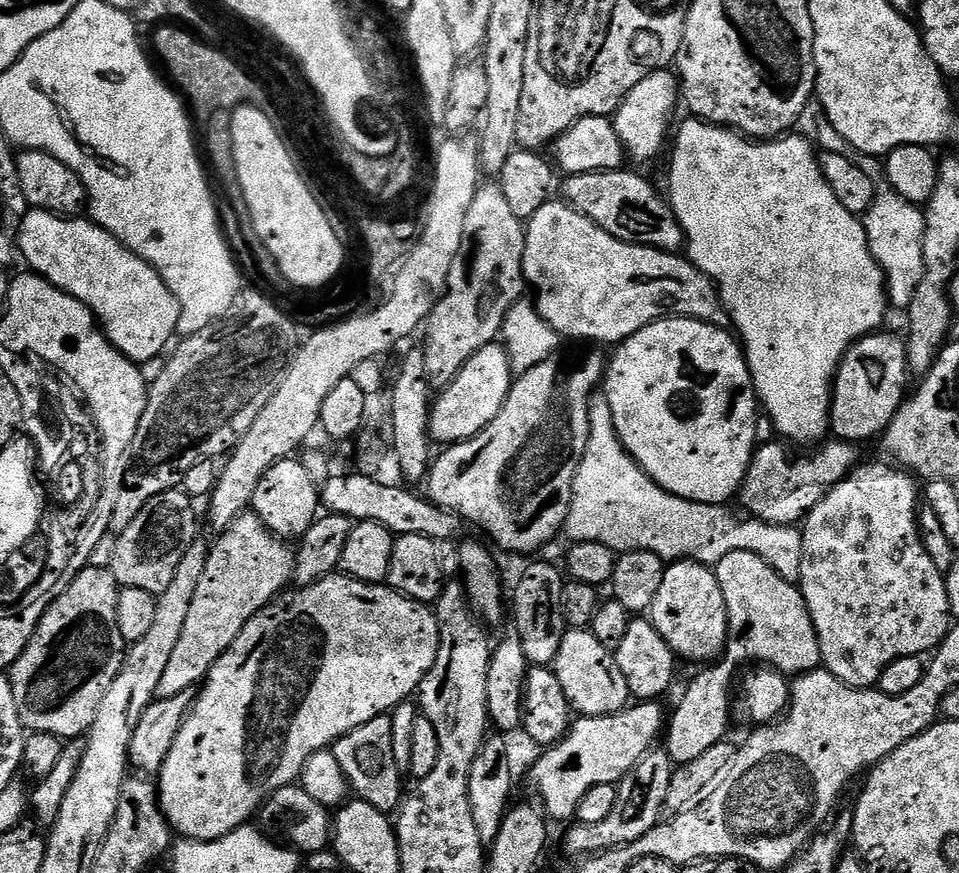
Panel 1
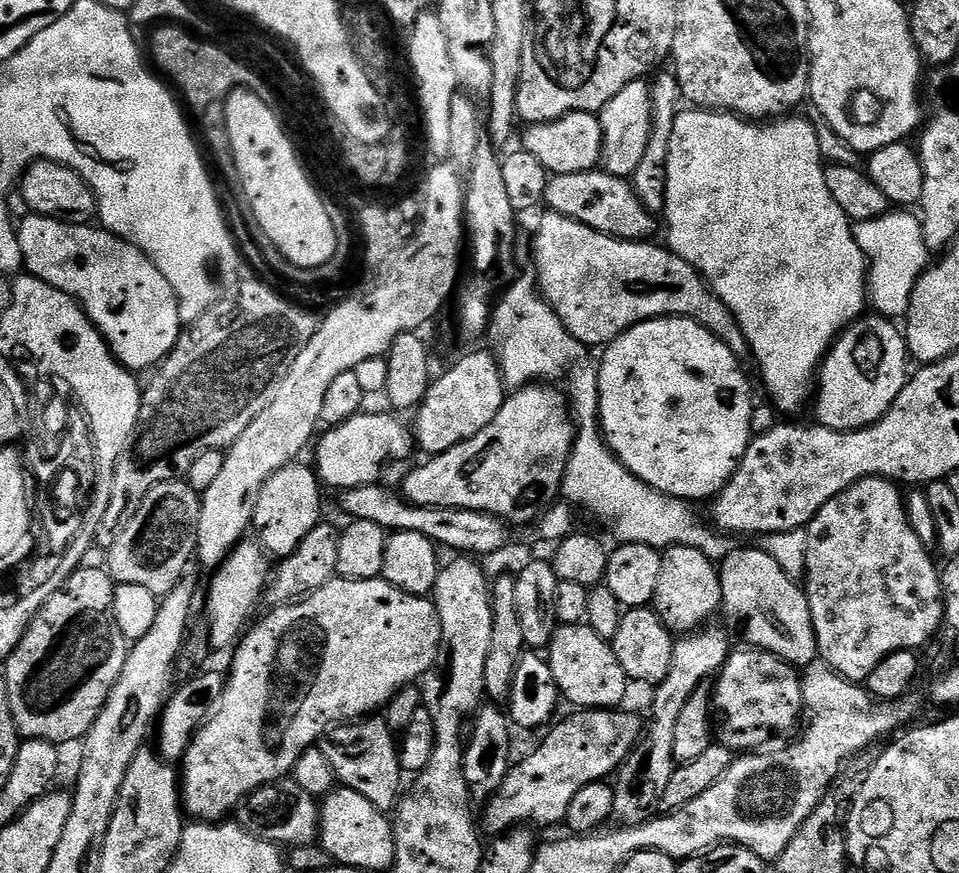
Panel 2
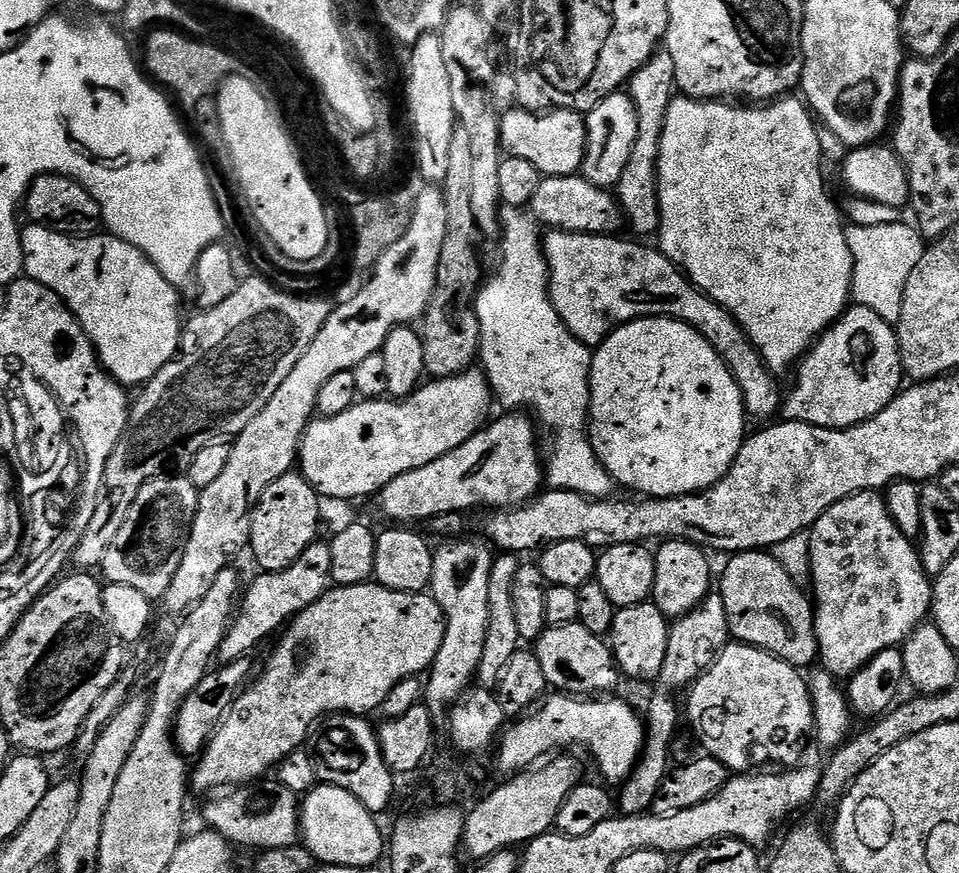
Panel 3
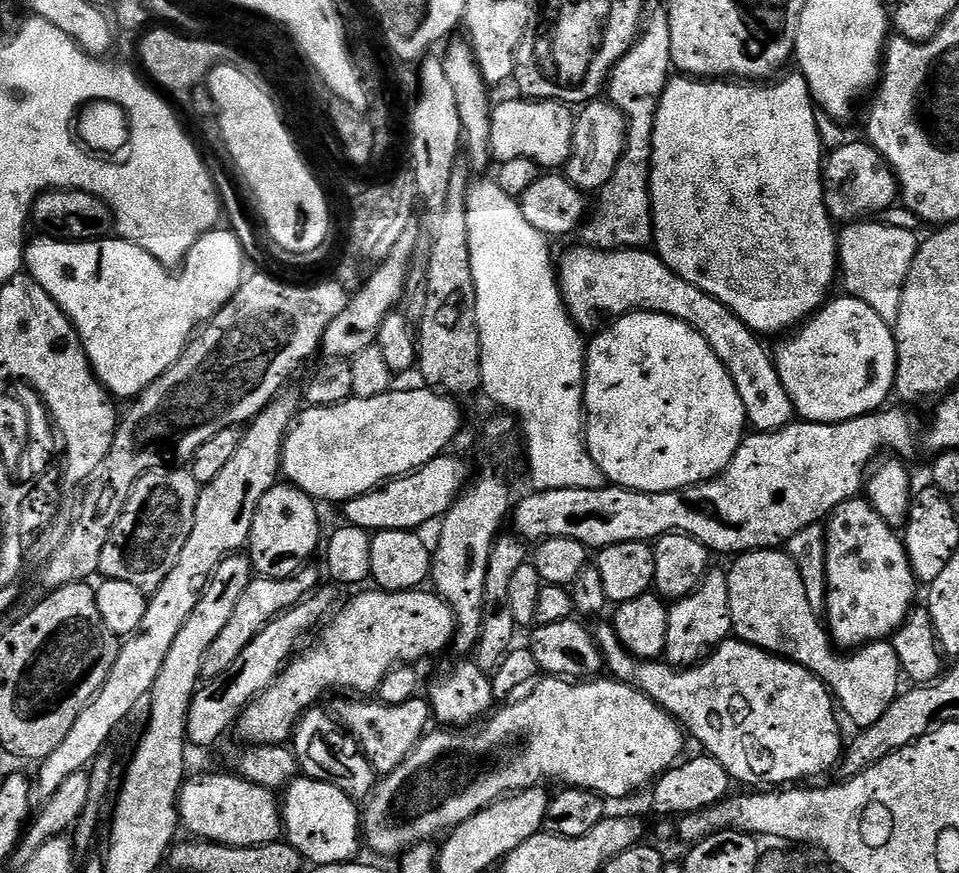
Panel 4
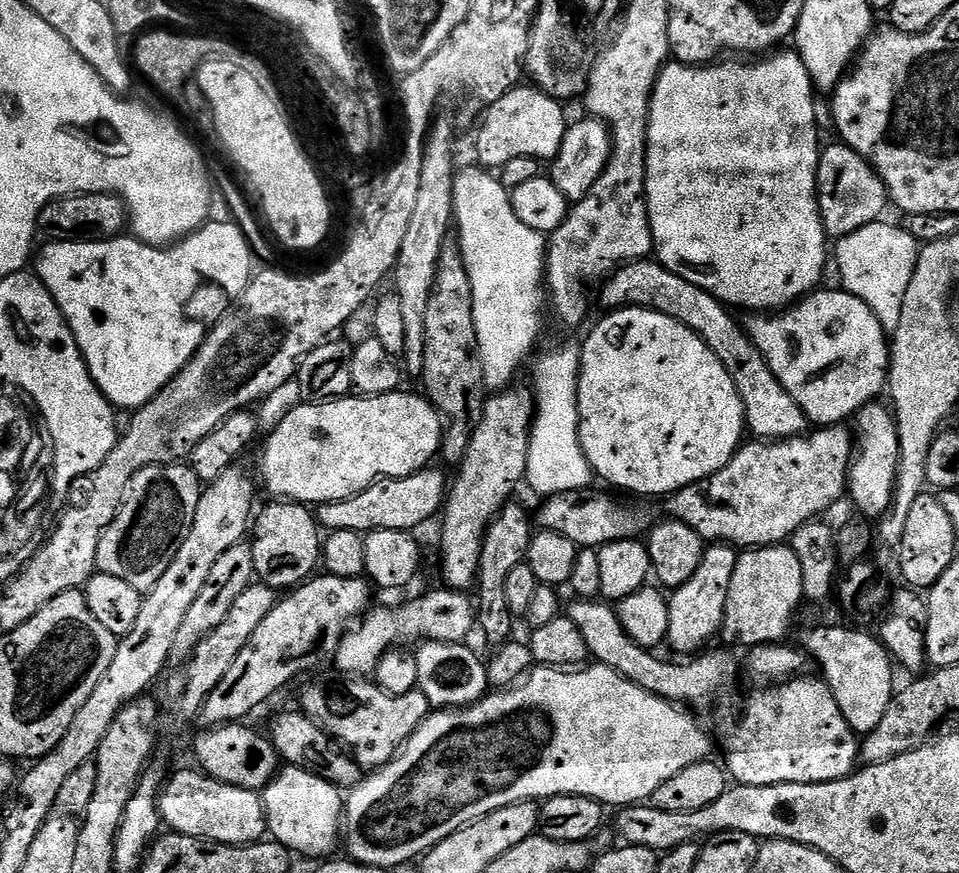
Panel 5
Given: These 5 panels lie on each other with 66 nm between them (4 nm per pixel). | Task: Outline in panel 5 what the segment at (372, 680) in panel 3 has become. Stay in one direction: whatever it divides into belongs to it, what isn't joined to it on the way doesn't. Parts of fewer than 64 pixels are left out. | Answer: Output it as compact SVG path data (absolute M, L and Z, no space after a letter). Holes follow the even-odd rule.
M447 586L439 587L433 592L426 593L425 596L418 597L417 600L408 600L397 608L373 607L363 613L359 623L344 633L340 644L336 647L334 659L336 668L340 671L337 673L368 678L375 673L380 659L393 648L416 646L430 640L446 640L449 644L465 643L472 628L474 632L478 624L477 605L473 597L463 591L453 590Z

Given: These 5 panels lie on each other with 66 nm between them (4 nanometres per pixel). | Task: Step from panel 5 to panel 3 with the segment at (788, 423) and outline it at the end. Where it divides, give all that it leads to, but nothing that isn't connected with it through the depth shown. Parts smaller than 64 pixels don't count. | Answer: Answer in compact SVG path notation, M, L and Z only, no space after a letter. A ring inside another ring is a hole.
M552 230L547 235L543 237L542 247L544 258L548 262L550 295L564 326L570 330L572 336L577 336L582 344L589 346L601 344L612 333L613 328L629 324L631 320L640 320L644 316L670 316L673 320L683 320L685 324L691 324L700 331L728 363L732 377L742 390L745 413L751 419L753 416L756 420L764 420L760 422L768 422L775 417L772 416L775 412L781 411L782 396L780 400L780 388L776 385L777 377L761 358L760 349L750 342L744 327L722 305L714 302L702 289L697 288L674 262L664 257L663 252L655 247L647 248L644 245L647 243L644 242L631 244L628 240L615 240L617 237L612 234Z

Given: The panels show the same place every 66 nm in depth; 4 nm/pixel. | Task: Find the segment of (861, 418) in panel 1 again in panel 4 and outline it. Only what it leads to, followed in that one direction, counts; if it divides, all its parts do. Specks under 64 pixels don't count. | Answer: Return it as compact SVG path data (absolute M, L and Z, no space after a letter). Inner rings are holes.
M840 294L837 300L835 298L829 299L819 312L812 313L804 321L796 334L797 336L793 340L784 340L777 348L774 348L774 359L778 374L782 378L782 386L786 386L786 394L790 394L795 415L801 421L810 424L841 424L859 416L871 416L873 412L881 411L889 403L888 395L890 397L893 395L896 386L896 333L893 325L885 322L878 314L874 314L874 310L870 310L870 306L866 306L866 302L847 294Z

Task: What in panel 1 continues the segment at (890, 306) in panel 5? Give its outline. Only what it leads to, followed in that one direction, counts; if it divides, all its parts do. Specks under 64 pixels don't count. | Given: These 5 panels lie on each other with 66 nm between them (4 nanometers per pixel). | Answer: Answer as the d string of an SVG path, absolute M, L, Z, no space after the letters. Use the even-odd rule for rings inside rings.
M880 190L862 220L868 245L884 272L888 298L893 309L907 310L924 277L924 214L917 205L891 190Z

